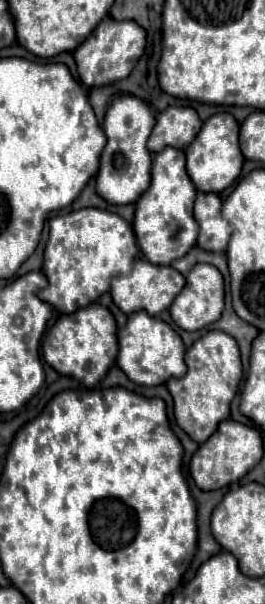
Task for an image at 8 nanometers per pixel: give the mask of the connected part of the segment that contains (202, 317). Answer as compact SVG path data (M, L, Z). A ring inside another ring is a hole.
M195 264L187 274L185 288L171 304L171 318L179 328L193 332L219 320L223 308L225 308L225 280L221 272L211 264Z

